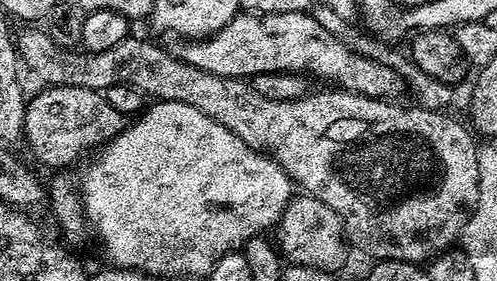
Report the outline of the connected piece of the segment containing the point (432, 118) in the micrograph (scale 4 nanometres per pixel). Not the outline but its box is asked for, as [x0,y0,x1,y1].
[17,30,479,265]

